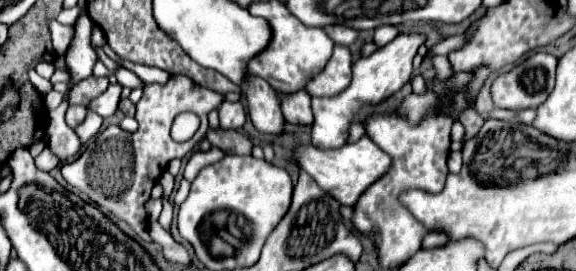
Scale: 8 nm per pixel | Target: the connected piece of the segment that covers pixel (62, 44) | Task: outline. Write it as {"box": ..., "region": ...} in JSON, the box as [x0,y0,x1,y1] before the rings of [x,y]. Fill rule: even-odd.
{"box":[50,20,72,56],"region":[[[56,20],[50,22],[50,32],[52,32],[52,46],[58,56],[62,56],[72,40],[72,26],[64,26]]]}

